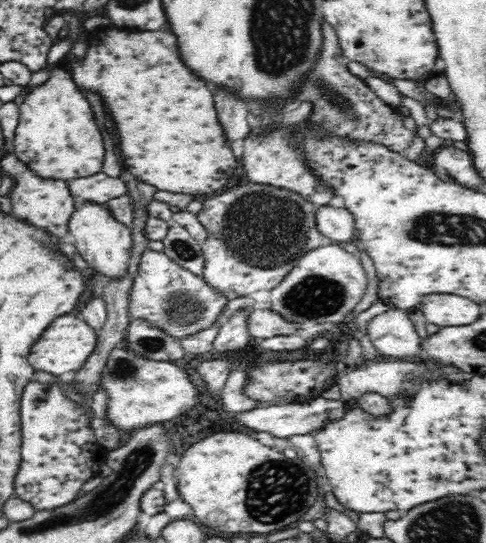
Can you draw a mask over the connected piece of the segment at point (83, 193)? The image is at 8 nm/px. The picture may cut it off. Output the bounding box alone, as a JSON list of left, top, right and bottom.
[67,172,126,204]

